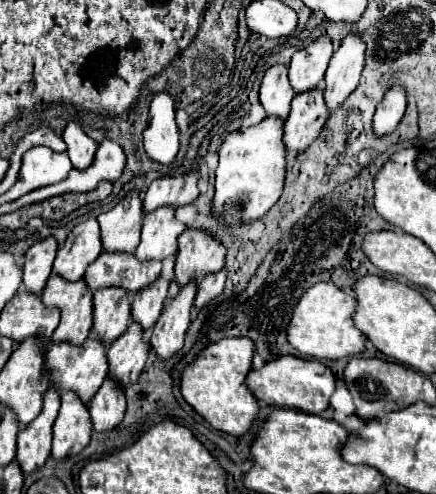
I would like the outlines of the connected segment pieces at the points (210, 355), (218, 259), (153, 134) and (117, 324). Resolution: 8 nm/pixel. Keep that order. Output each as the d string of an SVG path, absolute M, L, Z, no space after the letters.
M223 338L219 342L209 342L195 356L195 360L185 366L179 382L183 400L215 430L241 436L257 420L257 400L245 386L245 376L251 370L253 354L255 344L249 338Z
M187 228L179 236L179 252L175 276L179 286L185 286L197 274L213 274L225 266L227 248L205 230Z
M155 94L149 106L149 126L143 132L147 154L161 162L171 164L179 152L179 130L175 122L175 102L169 94Z
M103 288L93 294L93 332L111 344L131 324L131 300L125 290Z

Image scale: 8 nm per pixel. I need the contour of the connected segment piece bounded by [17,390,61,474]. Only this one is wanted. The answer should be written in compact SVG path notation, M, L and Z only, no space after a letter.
M47 390L41 414L17 434L17 462L25 474L45 464L51 454L51 430L61 406L57 390Z

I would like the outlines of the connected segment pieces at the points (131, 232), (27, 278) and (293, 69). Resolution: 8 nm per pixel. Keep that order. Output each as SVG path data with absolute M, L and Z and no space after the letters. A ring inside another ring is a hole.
M131 190L113 210L101 214L101 242L105 250L121 250L133 254L139 246L143 200L139 190Z
M53 236L35 242L27 250L25 262L23 262L23 284L25 284L25 290L29 290L33 294L41 294L43 292L45 282L51 276L55 254L57 254L57 240Z
M327 36L313 40L305 48L299 48L289 62L289 82L293 90L305 92L317 88L325 76L331 56L333 56L333 42Z

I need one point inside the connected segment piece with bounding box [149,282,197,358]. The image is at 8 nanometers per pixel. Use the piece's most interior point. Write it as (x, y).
(167, 337)

